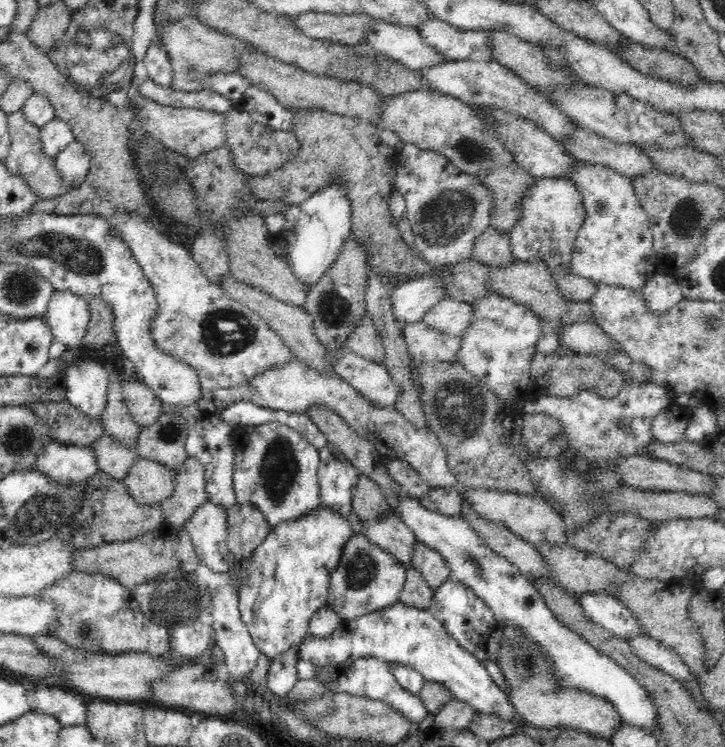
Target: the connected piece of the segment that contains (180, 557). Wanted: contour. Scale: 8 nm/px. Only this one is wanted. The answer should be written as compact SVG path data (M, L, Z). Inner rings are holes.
M168 524L130 541L105 543L90 549L80 549L72 556L74 570L90 574L104 573L131 590L136 585L154 580L168 571L194 573L199 564L199 556L187 530L183 527L171 528Z

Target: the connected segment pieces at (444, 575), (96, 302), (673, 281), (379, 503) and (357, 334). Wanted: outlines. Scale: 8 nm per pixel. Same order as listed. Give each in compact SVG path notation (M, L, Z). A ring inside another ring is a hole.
M418 540L411 556L411 566L422 573L432 590L436 590L449 578L450 569L445 558Z
M102 298L88 300L91 318L82 348L100 348L114 341L114 312Z
M658 272L640 292L646 300L648 309L657 316L666 314L670 308L684 299L676 276L668 273Z
M360 475L352 493L353 513L362 521L374 521L382 515L394 513L382 489L366 475Z
M368 315L359 320L358 328L350 334L346 349L360 356L367 357L371 361L384 363L386 348L381 342L381 337L376 331L372 319Z

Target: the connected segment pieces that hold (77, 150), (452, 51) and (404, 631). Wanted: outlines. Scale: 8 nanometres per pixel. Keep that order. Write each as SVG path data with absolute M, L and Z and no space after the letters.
M76 140L61 150L54 159L56 169L62 175L64 183L72 185L72 188L78 188L81 185L92 164L90 153Z
M434 16L416 29L448 61L466 60L480 48L491 52L490 35L485 30L462 30Z
M399 600L393 605L386 606L385 609L373 610L353 620L342 620L329 637L320 638L310 634L306 635L298 651L300 659L312 661L314 665L319 667L330 666L334 669L342 668L349 662L354 662L358 657L376 657L389 663L400 663L417 670L426 681L444 685L453 694L454 698L468 703L479 713L496 713L496 715L500 715L506 720L516 721L519 730L526 723L523 718L518 716L508 695L502 690L502 687L499 687L492 680L479 658L464 650L430 611L408 606Z

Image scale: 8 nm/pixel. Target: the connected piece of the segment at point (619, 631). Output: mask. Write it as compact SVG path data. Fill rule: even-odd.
M584 592L580 594L578 601L584 614L592 622L602 625L622 640L628 641L644 633L632 610L613 595L605 592Z

